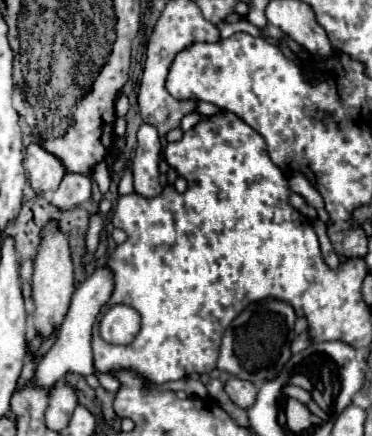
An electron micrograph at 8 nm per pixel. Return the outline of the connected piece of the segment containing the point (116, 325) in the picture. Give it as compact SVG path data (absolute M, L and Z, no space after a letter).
M130 306L110 308L100 322L100 336L110 344L130 344L140 330L140 316Z

